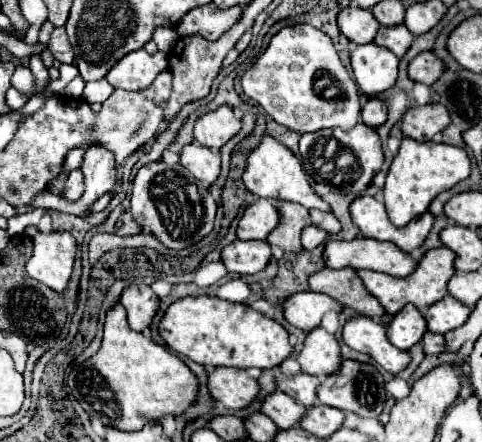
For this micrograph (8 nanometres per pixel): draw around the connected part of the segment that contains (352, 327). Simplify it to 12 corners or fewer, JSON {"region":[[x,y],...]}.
{"region":[[356,315],[342,341],[396,375],[410,363],[388,343],[384,325]]}

